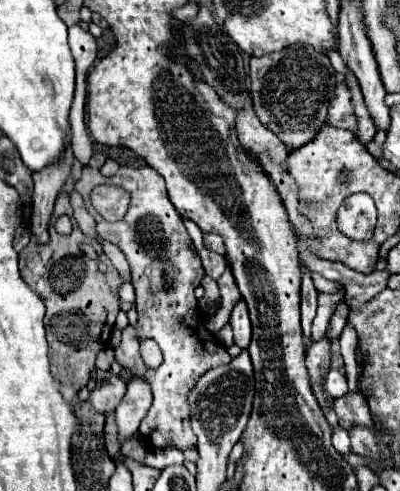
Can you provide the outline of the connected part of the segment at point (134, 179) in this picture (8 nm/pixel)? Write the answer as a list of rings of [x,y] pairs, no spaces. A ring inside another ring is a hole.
[[[122,165],[112,177],[104,177],[98,169],[84,167],[82,177],[76,183],[76,191],[82,195],[86,209],[94,215],[96,231],[100,233],[100,237],[120,247],[120,251],[130,263],[132,285],[136,289],[138,325],[136,329],[126,327],[122,331],[122,343],[116,349],[116,361],[122,369],[144,379],[154,395],[152,407],[140,423],[140,435],[148,447],[164,447],[168,443],[174,443],[180,451],[196,449],[196,435],[190,429],[188,407],[184,403],[184,397],[188,395],[188,389],[196,385],[198,377],[204,375],[208,369],[228,365],[230,355],[226,353],[226,347],[220,345],[220,341],[206,329],[204,315],[194,315],[194,301],[188,303],[188,297],[194,297],[194,289],[198,284],[194,285],[194,255],[176,255],[176,251],[194,251],[184,221],[166,195],[164,179],[150,165]],[[100,183],[120,185],[130,191],[130,209],[124,219],[110,223],[94,211],[94,207],[90,205],[90,191]],[[162,273],[168,273],[168,277],[172,279],[170,287],[162,285]],[[140,337],[150,337],[160,345],[163,361],[159,367],[146,367],[138,353]]]

